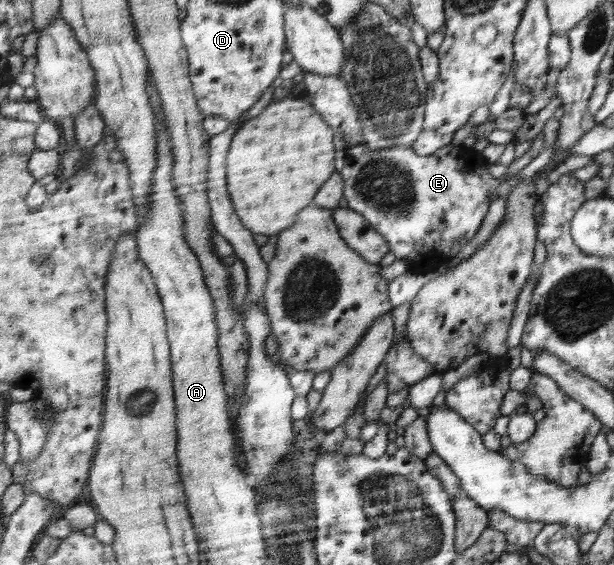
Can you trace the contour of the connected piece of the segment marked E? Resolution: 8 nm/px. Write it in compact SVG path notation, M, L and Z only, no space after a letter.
M303 73L305 88L315 106L314 109L323 114L323 118L327 118L331 126L335 126L335 150L339 150L335 166L339 166L339 174L343 176L342 198L347 201L346 206L365 215L370 225L390 244L390 252L395 255L395 260L408 262L417 271L435 270L441 264L455 259L482 228L482 222L488 213L487 208L490 208L487 194L499 187L500 180L495 180L487 172L489 160L485 160L481 151L460 143L446 146L429 156L419 155L411 147L372 149L364 141L360 110L340 75Z

